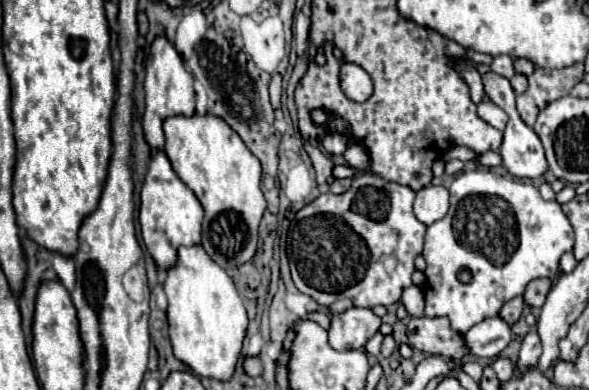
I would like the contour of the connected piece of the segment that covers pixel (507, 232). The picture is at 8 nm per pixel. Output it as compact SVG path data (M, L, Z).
M475 169L475 171L463 171L455 177L455 181L451 183L449 187L449 195L451 195L451 207L449 207L449 213L435 221L433 225L427 227L427 237L425 237L425 249L423 249L423 257L427 261L427 269L425 269L425 275L427 275L427 287L425 287L425 317L447 317L451 321L451 329L455 333L465 333L467 329L471 329L475 323L481 323L483 319L487 317L495 317L501 309L501 305L517 295L523 295L525 287L529 281L533 279L539 279L539 277L547 277L551 281L555 281L559 277L559 259L563 253L567 251L573 251L573 227L569 223L569 219L565 217L565 213L561 211L561 205L557 201L545 201L541 195L539 195L539 189L533 187L533 185L527 185L527 183L521 183L521 181L513 181L513 179L507 179L503 175L497 175L493 171L481 171L481 169Z

